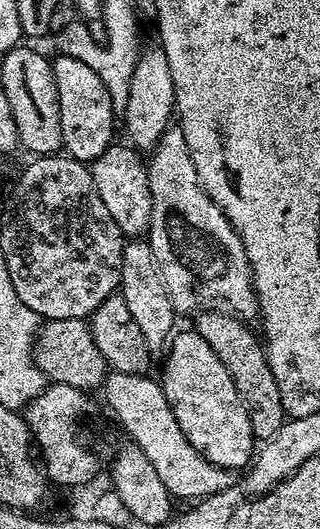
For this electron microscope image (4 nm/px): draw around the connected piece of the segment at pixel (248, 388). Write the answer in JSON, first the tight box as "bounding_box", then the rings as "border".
{"bounding_box":[195,310,287,441],"border":[[[206,310],[196,317],[195,331],[219,354],[219,362],[227,366],[231,378],[235,382],[235,390],[239,390],[239,398],[247,406],[247,414],[251,418],[251,430],[258,441],[270,440],[283,426],[287,419],[283,410],[283,398],[279,398],[279,385],[275,382],[275,374],[271,374],[269,355],[260,339],[253,337],[244,319],[238,318],[225,310]]]}

